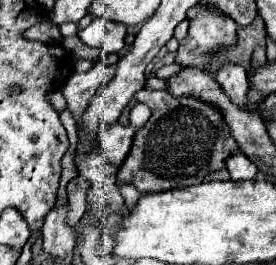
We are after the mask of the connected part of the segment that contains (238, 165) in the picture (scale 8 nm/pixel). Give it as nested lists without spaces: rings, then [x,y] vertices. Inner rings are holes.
[[[235,154],[227,158],[227,170],[231,174],[231,180],[247,180],[255,178],[257,174],[257,166],[245,154]]]

